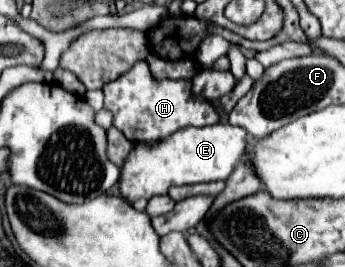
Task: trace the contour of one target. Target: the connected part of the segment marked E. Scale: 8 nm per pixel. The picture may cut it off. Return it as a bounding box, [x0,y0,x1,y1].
[120,124,248,202]

